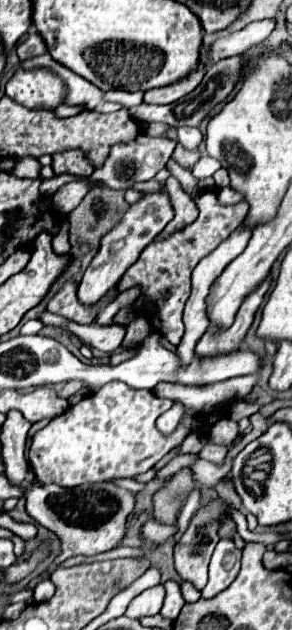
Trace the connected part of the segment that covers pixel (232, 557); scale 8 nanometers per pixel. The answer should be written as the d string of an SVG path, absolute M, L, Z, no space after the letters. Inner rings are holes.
M220 538L210 560L210 580L202 590L200 598L208 600L220 594L222 590L226 590L240 570L240 558L242 558L242 552L234 546L234 540Z

